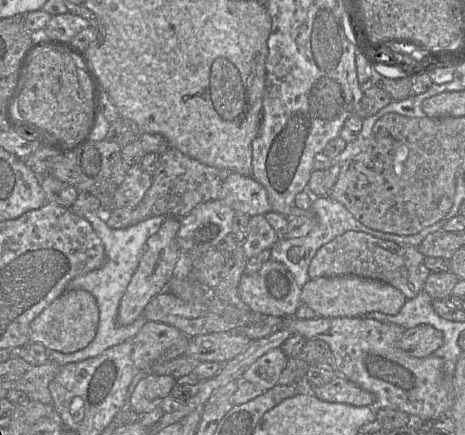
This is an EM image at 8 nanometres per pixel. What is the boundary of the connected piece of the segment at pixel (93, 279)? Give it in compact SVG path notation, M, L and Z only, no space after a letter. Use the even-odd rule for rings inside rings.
M88 212L82 217L90 223L92 229L102 241L106 260L101 268L72 279L68 283L66 291L85 290L89 292L96 300L99 310L99 321L94 339L85 348L70 354L48 351L48 359L57 363L60 367L96 357L111 347L132 340L148 322L145 316L141 314L133 323L127 326L119 326L116 321L117 312L120 301L138 267L147 240L158 232L161 224L167 218L166 216L155 216L133 224L128 228L112 229L108 227L106 216L102 212Z

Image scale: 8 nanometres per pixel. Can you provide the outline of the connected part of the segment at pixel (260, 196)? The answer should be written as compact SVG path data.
M236 172L227 174L218 200L232 208L236 214L250 217L265 215L271 211L266 189L253 176Z

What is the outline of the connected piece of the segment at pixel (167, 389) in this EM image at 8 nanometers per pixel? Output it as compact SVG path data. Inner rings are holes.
M147 373L138 382L129 403L138 413L149 412L160 406L176 384L176 379L169 375Z

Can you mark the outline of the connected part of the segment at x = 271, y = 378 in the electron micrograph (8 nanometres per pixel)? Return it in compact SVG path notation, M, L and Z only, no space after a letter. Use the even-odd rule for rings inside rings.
M280 348L271 349L245 370L242 380L269 390L277 384L287 359Z

